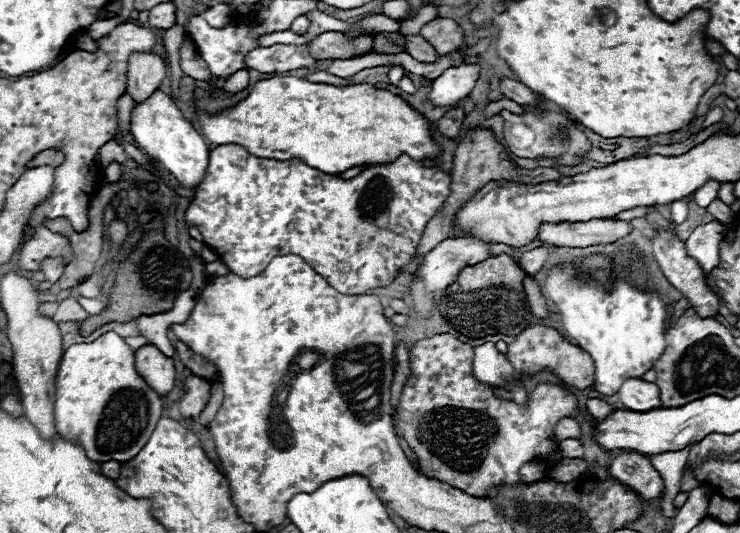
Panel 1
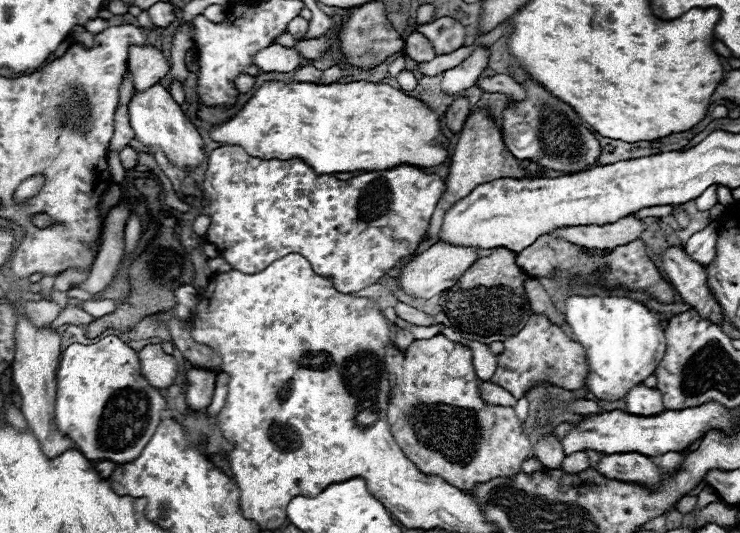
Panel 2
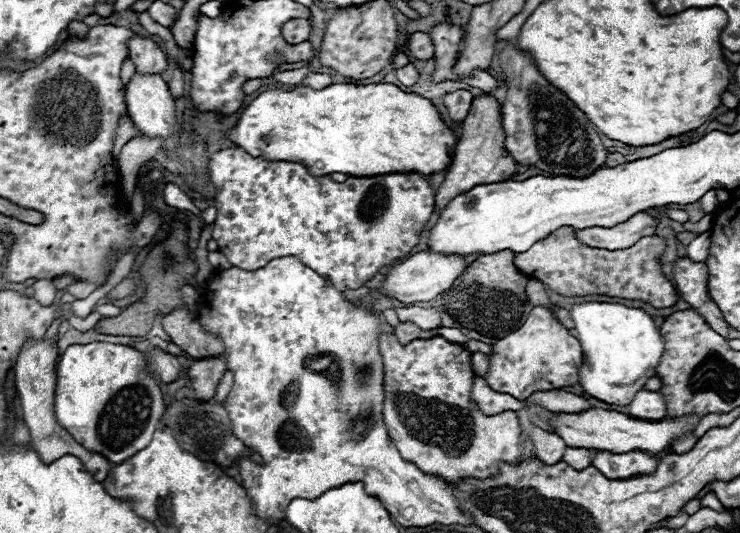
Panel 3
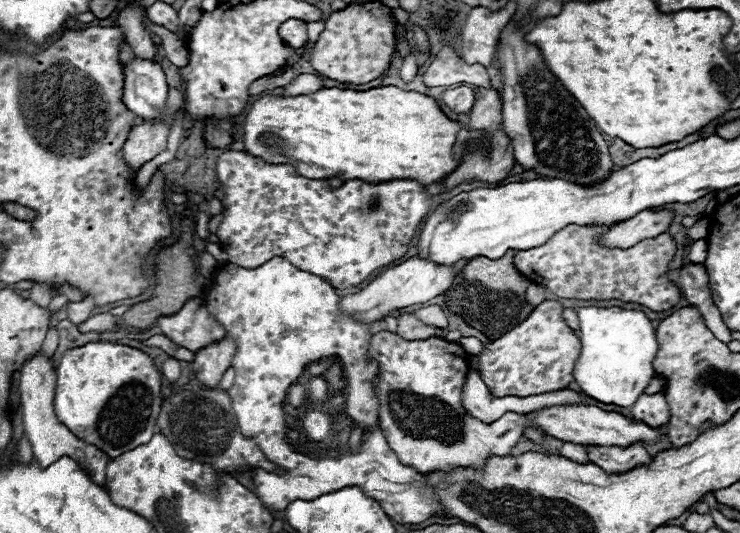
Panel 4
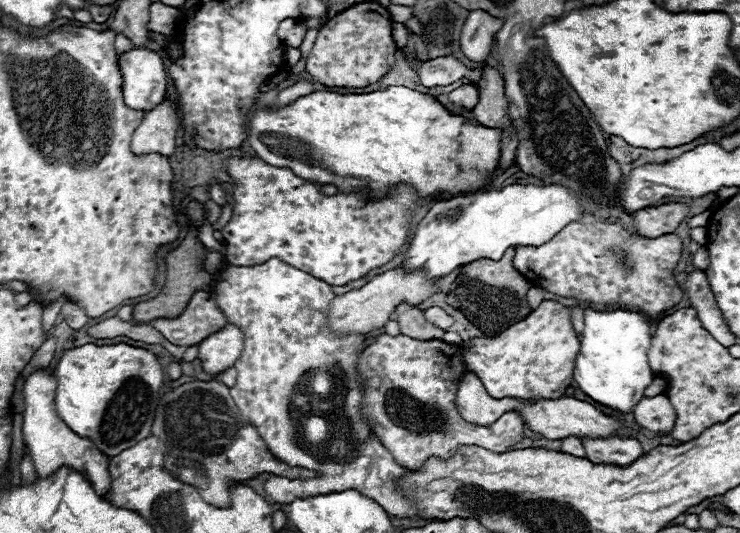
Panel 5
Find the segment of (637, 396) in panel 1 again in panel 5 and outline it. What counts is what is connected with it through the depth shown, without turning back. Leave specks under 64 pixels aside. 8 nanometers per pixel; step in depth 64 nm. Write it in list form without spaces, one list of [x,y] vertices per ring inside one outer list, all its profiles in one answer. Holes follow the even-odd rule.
[[[658,394],[654,398],[642,398],[634,408],[634,418],[636,422],[650,430],[650,432],[670,432],[676,420],[676,412],[672,408],[672,404],[668,402],[668,398],[664,394]]]

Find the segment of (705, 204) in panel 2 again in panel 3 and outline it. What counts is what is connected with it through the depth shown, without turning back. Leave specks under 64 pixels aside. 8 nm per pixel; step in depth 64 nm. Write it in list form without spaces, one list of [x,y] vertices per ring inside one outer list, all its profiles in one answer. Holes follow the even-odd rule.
[[[708,190],[708,192],[700,198],[700,206],[702,206],[702,210],[704,210],[706,214],[716,212],[718,206],[720,206],[720,202],[718,202],[718,198],[716,198],[716,190]]]

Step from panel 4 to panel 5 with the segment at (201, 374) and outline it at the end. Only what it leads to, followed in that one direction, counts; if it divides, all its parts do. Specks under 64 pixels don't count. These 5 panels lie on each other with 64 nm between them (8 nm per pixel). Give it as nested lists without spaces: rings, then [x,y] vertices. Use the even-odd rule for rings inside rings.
[[[228,324],[220,332],[212,334],[204,342],[198,344],[198,360],[202,362],[202,370],[206,374],[222,374],[232,368],[236,358],[242,352],[242,332]]]

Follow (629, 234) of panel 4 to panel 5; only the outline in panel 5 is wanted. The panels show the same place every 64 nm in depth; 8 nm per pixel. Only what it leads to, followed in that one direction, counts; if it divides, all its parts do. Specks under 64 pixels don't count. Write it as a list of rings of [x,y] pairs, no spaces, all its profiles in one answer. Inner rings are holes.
[[[676,202],[638,210],[634,214],[636,232],[644,238],[656,238],[662,234],[670,234],[678,228],[680,220],[686,214],[688,214],[688,208],[684,204],[676,204]]]

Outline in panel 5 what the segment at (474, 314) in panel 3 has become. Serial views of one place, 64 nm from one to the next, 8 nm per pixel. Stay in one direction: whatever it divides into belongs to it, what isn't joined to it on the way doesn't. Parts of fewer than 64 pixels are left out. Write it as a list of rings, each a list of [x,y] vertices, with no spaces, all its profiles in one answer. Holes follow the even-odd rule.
[[[506,250],[502,260],[494,262],[488,258],[474,260],[462,268],[458,278],[452,282],[448,296],[448,304],[460,310],[476,328],[480,328],[488,338],[500,336],[514,322],[522,322],[532,308],[526,302],[526,292],[530,288],[528,280],[512,266],[514,250]]]

